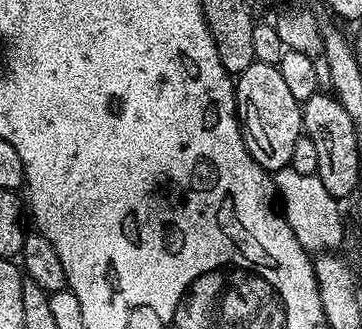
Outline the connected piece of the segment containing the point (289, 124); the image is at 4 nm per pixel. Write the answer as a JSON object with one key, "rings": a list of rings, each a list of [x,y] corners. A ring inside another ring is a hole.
{"rings":[[[255,61],[246,68],[236,79],[236,113],[240,116],[240,124],[244,132],[244,143],[254,156],[254,160],[263,170],[269,172],[278,171],[287,167],[294,156],[294,144],[302,137],[302,127],[304,124],[304,115],[302,113],[302,104],[294,100],[293,94],[289,91],[288,85],[282,81],[282,72],[279,66],[262,64]]]}

